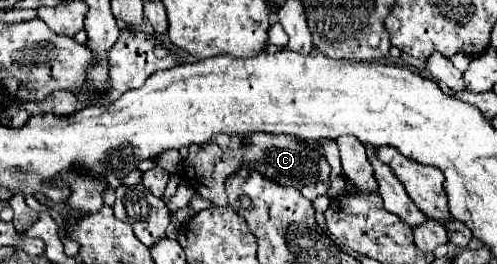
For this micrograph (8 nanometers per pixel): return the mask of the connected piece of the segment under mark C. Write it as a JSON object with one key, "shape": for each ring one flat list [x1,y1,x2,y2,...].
{"shape":[[256,131,248,137,214,137,210,145,194,145,190,147,190,155,184,161,184,173,188,183,192,183,194,191,208,201,212,201,214,207,226,207,226,191,224,181,226,177,234,175,242,167,250,165,252,169,258,169,258,173,270,177,272,181,280,185,296,187,306,199,314,201,316,197,328,193,330,189,330,165,326,157,316,153,312,147,308,147,300,137,294,135,270,135]]}

